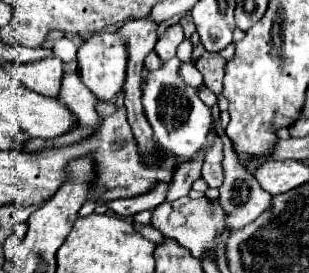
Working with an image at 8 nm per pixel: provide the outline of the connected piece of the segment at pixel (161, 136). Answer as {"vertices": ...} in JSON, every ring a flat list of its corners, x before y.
{"vertices":[[172,57,160,69,148,73,144,81,144,115,148,117,148,123,152,123,154,137,162,147,178,157,188,159,196,151,206,147,212,115,210,107,200,101,198,89,186,85,178,75,180,65,182,61,178,57]]}

